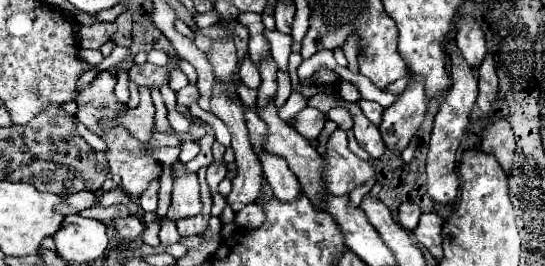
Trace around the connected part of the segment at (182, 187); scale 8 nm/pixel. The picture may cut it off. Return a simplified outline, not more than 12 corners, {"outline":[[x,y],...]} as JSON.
{"outline":[[182,161],[176,179],[168,219],[194,217],[202,209],[198,177]]}

